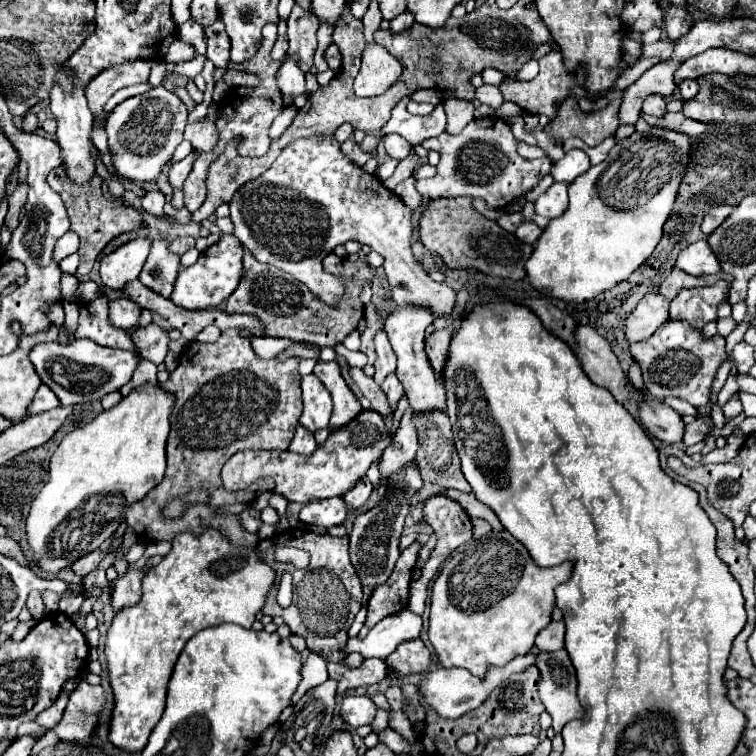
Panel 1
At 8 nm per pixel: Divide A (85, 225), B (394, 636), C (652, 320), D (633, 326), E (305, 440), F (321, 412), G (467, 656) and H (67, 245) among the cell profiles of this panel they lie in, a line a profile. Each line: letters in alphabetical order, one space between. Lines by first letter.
A
B
C D
E
F
G
H

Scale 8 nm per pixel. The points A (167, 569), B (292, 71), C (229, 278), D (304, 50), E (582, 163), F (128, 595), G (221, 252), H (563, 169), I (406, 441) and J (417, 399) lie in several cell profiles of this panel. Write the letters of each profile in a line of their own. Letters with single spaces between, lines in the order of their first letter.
A
B
C G
D
E H
F
I
J

